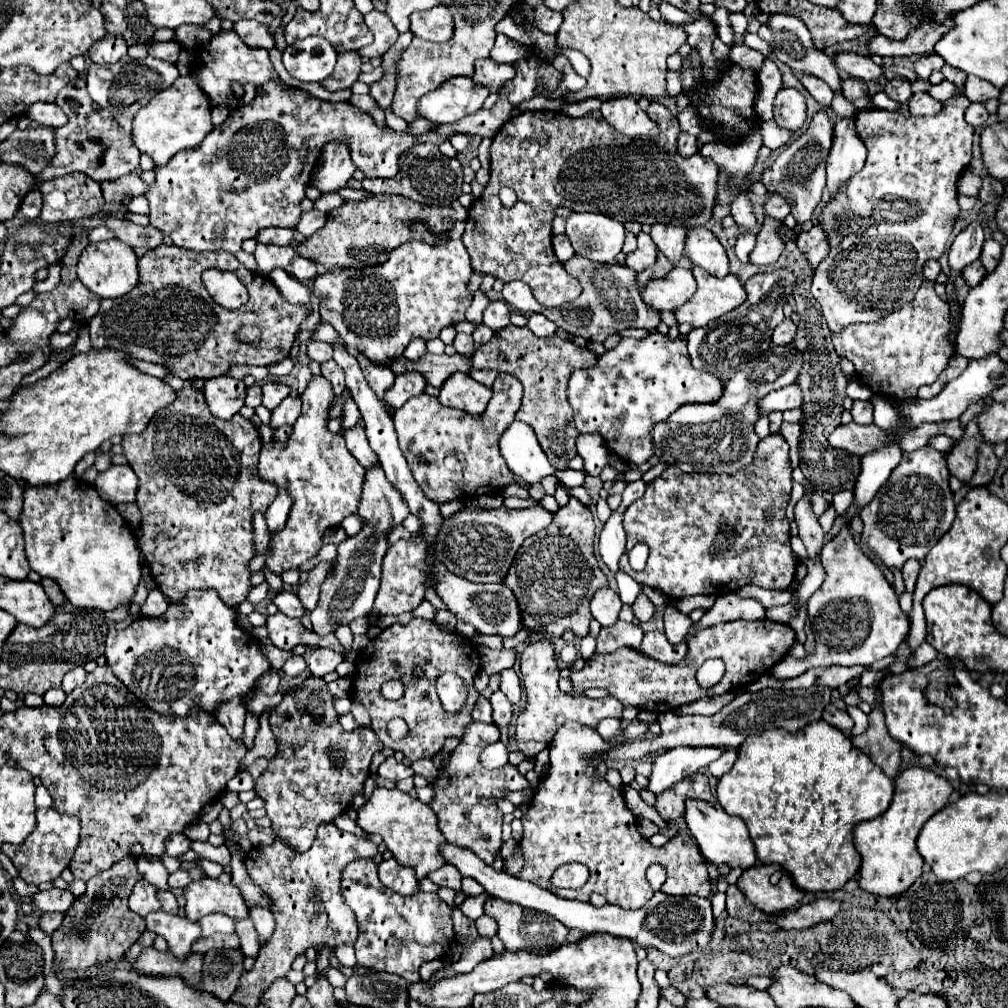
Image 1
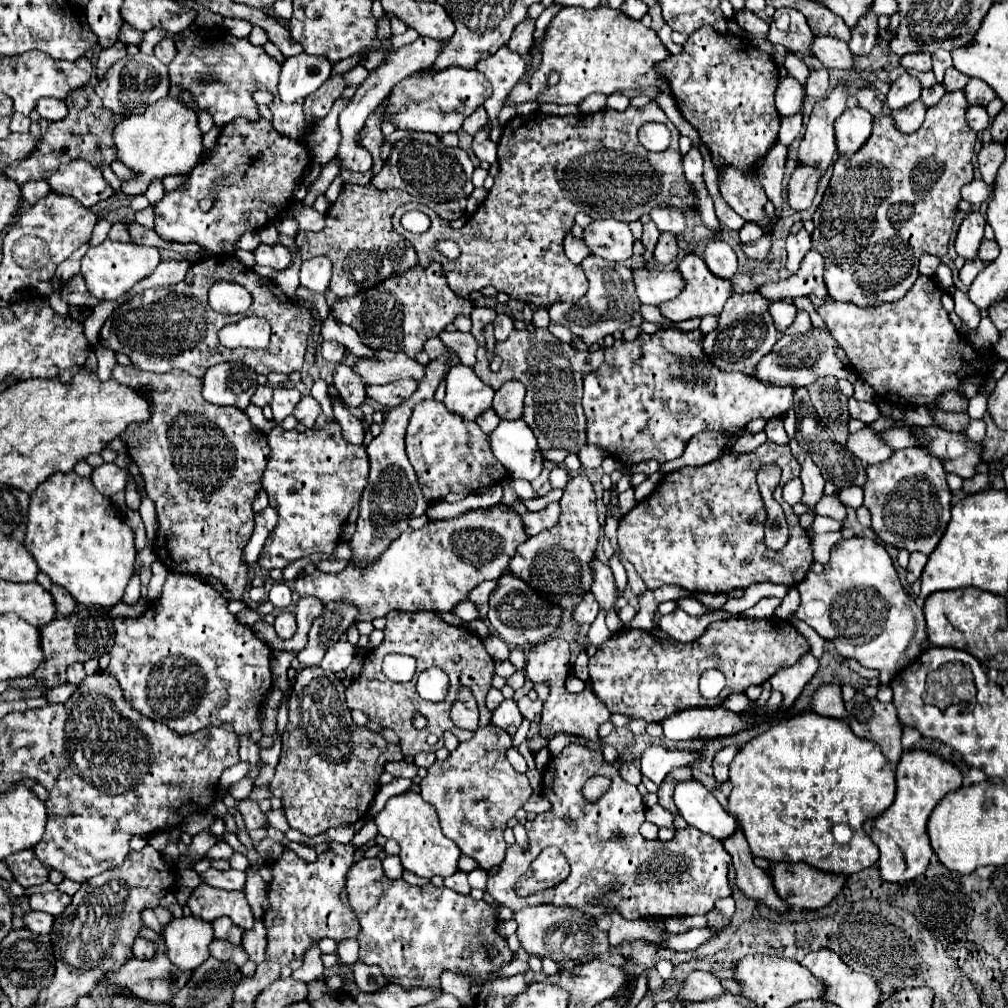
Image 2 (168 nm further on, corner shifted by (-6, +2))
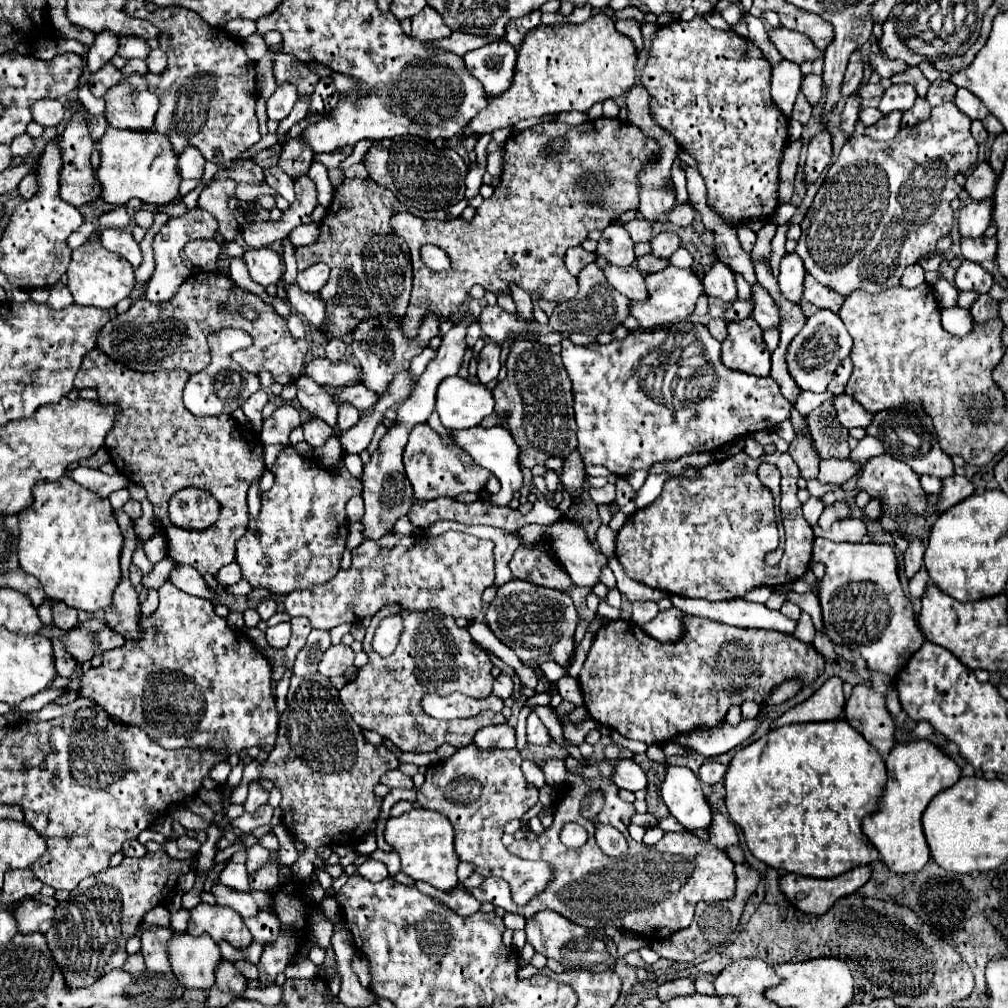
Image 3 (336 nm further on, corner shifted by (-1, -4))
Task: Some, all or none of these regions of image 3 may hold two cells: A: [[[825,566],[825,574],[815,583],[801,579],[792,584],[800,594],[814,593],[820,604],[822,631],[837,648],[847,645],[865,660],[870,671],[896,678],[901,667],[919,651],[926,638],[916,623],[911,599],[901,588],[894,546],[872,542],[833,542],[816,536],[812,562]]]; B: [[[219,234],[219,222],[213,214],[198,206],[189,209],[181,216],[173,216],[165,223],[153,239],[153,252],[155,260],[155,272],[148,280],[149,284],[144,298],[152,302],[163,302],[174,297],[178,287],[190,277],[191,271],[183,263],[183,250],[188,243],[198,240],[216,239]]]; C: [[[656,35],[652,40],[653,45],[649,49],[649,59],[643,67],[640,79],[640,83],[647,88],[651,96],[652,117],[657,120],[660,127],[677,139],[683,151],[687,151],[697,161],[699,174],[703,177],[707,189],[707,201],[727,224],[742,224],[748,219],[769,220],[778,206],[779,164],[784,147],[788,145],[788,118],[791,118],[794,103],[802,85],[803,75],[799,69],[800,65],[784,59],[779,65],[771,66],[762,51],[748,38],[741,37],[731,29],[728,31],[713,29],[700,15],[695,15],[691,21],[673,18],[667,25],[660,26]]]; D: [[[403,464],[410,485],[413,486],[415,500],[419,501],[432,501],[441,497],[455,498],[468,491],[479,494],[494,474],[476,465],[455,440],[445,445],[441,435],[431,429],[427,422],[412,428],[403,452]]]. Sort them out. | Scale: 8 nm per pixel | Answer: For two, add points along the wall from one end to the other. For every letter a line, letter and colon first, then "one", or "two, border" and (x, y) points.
A: one
B: one
C: two, border (772, 66), (769, 83), (770, 97), (787, 118)
D: one

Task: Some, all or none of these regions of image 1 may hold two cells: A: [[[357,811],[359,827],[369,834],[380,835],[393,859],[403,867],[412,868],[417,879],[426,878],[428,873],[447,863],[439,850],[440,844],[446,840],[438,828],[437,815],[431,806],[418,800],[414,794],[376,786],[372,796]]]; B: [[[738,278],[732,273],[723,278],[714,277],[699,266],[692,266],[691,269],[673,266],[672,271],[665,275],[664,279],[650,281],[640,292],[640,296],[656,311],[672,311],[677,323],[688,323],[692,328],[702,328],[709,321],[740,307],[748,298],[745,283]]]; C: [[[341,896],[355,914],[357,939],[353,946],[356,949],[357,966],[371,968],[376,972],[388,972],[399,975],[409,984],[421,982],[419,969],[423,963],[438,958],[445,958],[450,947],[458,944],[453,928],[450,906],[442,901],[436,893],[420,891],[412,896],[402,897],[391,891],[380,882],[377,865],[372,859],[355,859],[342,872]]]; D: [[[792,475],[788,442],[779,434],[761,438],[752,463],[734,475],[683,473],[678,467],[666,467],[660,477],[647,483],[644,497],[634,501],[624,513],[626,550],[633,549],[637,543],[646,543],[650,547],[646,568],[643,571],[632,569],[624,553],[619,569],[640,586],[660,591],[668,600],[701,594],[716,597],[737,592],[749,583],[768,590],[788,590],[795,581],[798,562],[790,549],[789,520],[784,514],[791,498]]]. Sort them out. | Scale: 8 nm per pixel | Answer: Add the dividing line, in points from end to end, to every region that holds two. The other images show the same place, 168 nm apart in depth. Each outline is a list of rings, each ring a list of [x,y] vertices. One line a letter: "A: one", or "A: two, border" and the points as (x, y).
A: one
B: two, border (691, 269), (696, 284), (695, 291), (686, 302), (672, 311)
C: one
D: one

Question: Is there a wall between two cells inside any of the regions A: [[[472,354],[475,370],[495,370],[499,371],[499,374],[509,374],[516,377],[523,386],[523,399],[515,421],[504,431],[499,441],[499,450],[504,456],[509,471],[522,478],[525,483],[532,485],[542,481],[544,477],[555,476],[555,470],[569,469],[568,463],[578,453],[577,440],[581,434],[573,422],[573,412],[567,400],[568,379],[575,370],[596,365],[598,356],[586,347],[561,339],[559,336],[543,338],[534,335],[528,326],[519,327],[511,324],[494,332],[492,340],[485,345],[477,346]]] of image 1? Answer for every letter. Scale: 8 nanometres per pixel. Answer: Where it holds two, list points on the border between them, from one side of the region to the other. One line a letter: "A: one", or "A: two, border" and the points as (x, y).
A: two, border (515, 420), (521, 420), (531, 427), (545, 457), (555, 469)

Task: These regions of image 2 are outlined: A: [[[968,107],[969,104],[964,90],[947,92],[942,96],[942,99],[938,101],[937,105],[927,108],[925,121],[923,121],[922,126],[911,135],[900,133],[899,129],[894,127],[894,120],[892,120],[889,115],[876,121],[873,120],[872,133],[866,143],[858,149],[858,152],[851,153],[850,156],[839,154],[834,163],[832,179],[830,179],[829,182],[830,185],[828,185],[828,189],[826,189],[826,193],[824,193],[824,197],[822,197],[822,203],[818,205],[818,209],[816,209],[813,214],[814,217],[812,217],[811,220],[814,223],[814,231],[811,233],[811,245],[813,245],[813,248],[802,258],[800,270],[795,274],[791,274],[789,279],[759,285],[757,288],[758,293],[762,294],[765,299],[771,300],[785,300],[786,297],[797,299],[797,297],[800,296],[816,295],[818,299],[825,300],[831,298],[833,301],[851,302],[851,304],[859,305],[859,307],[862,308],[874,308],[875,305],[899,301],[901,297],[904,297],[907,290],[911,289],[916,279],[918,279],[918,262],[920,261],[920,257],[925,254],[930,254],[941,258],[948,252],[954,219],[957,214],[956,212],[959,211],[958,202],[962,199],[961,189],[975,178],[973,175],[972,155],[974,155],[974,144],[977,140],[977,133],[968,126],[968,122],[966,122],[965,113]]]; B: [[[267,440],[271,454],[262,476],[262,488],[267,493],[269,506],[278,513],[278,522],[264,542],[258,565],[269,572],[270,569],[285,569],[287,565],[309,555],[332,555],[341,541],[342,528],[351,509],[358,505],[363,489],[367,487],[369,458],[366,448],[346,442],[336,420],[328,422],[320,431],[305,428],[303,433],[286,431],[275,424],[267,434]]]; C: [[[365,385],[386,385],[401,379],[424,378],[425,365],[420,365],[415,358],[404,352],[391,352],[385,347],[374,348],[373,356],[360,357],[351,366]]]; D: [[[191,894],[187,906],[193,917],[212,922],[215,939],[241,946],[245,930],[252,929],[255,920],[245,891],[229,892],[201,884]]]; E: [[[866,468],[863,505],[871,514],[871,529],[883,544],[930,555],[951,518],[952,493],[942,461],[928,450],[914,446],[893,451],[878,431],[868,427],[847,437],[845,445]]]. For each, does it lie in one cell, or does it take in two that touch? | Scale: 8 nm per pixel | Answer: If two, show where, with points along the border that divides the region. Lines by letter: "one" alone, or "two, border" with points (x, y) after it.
A: two, border (812, 248), (815, 248), (823, 257), (822, 277), (829, 297)
B: one
C: one
D: two, border (212, 922), (220, 916), (226, 916), (233, 924), (244, 930)
E: two, border (893, 452), (884, 460), (865, 466)

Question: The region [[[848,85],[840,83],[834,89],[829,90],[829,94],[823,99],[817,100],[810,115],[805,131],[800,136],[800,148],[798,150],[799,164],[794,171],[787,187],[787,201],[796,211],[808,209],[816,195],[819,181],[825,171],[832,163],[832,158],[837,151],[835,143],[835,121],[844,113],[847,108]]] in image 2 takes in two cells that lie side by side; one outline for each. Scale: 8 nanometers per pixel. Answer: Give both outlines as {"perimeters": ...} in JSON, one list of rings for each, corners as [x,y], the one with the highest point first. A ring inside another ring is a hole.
{"perimeters":[[[[840,83],[823,99],[817,100],[805,131],[800,136],[799,166],[813,165],[822,172],[828,170],[837,151],[835,121],[847,108],[848,85]]],[[[798,165],[787,185],[787,201],[794,210],[805,210],[812,205],[822,175],[813,165]]]]}

